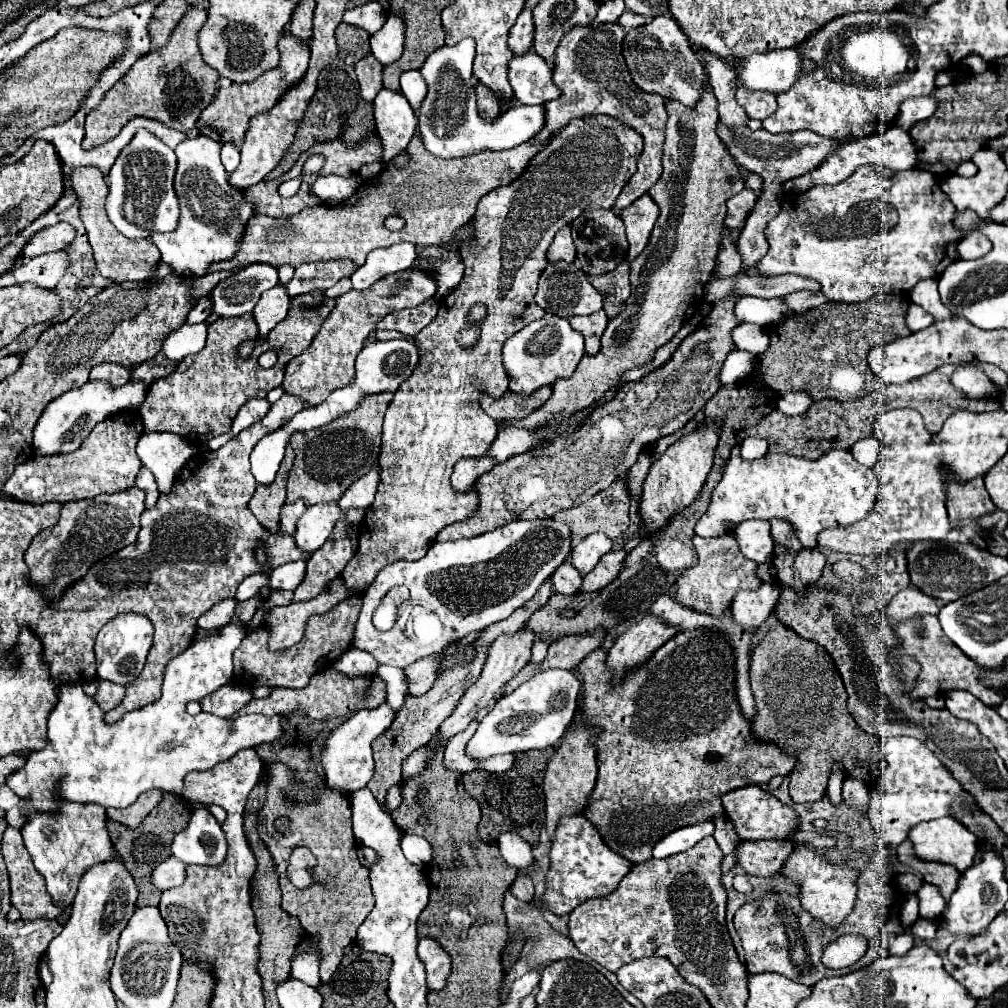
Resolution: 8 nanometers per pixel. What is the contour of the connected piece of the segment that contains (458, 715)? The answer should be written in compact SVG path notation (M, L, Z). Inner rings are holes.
M520 628L514 636L498 636L498 640L494 640L494 644L488 648L488 658L486 658L486 664L484 664L484 670L482 670L478 682L468 688L468 692L460 700L454 714L450 718L446 718L444 724L440 726L438 736L442 740L450 740L454 734L462 732L474 720L474 716L480 708L486 708L488 704L494 702L494 698L498 698L502 694L502 688L506 686L506 682L512 676L516 676L530 662L534 640L536 640L536 636L534 636L534 632L530 632L530 628Z

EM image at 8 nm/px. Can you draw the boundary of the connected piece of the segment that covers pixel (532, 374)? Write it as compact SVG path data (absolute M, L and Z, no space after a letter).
M546 314L542 320L536 320L510 336L504 344L504 368L510 378L510 392L522 394L522 396L532 396L538 388L542 386L552 386L558 378L568 378L576 370L580 358L584 356L584 336L580 332L574 332L572 326L568 324L566 318Z

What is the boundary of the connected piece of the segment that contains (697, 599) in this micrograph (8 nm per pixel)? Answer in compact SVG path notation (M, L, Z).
M728 532L726 536L716 538L700 538L694 536L694 548L698 552L696 566L684 570L676 580L676 598L684 606L696 608L700 612L708 612L714 618L720 618L726 608L730 608L730 602L738 590L744 588L758 588L762 582L756 576L758 564L742 556L738 542L734 540L734 534Z

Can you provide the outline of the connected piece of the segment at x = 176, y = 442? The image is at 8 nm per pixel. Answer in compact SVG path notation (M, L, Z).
M144 432L136 446L142 464L156 476L160 492L170 492L182 466L198 452L196 446L168 432Z

